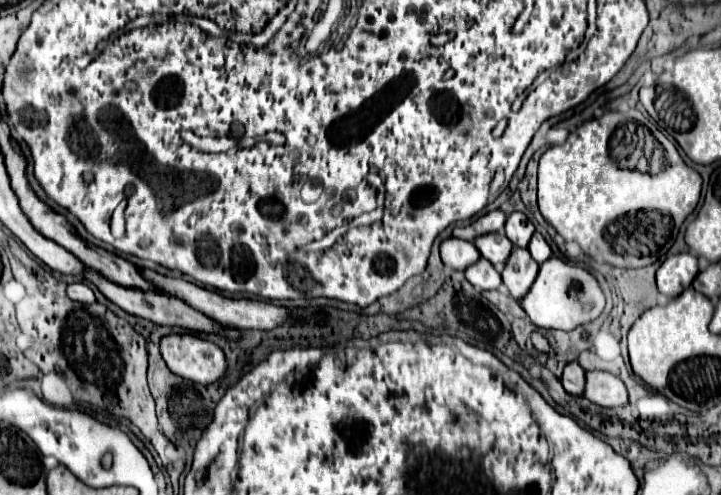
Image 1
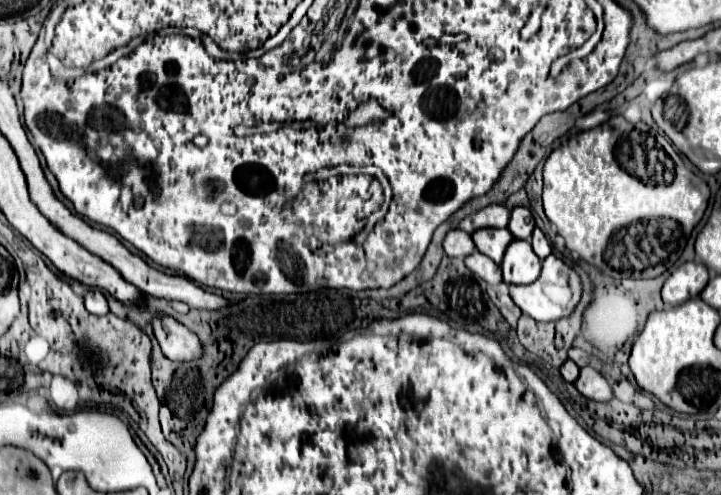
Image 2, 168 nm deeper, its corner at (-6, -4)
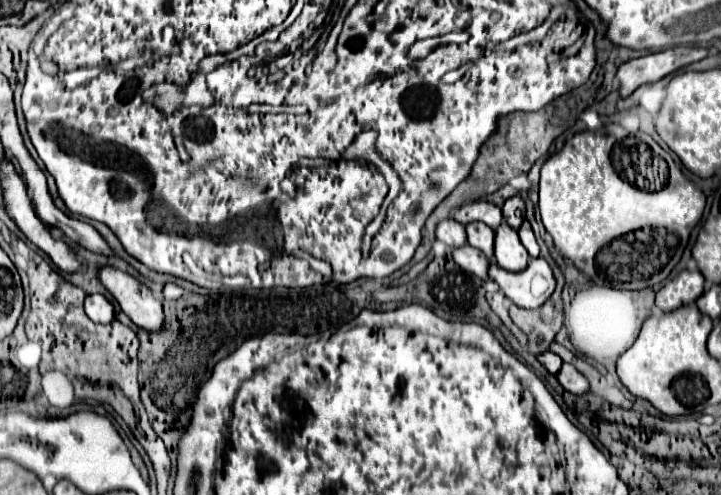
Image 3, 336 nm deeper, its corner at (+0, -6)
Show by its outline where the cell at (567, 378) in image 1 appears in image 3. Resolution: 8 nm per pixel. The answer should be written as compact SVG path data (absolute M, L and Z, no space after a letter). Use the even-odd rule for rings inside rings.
M546 351L546 353L538 355L538 361L540 361L552 375L556 375L556 373L560 371L560 367L562 367L562 359L560 359L558 355L554 355L552 351Z

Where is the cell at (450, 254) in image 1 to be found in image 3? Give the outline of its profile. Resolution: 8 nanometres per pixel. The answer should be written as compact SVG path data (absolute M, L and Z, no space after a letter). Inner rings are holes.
M444 219L436 227L436 239L446 243L448 247L462 247L466 243L466 231L464 225L460 225L454 219Z

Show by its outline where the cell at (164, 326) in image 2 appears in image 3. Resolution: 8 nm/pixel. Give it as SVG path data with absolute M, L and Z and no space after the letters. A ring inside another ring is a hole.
M112 267L100 269L98 275L100 275L100 281L114 295L114 299L120 303L122 311L138 327L142 327L148 333L156 333L166 327L162 301L156 299L148 287L144 287L134 277L122 273L118 269L112 269Z

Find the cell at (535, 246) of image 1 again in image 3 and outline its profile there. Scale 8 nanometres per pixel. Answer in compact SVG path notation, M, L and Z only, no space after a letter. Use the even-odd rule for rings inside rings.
M524 221L524 223L522 223L522 227L518 229L518 235L520 235L522 245L528 249L528 253L530 253L532 257L540 257L540 247L538 247L538 243L536 243L534 231L532 231L532 227L530 227L530 223L528 223L528 221Z

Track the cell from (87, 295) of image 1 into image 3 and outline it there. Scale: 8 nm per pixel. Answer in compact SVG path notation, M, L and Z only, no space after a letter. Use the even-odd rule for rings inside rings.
M88 295L84 311L94 323L110 323L114 319L114 307L104 295Z

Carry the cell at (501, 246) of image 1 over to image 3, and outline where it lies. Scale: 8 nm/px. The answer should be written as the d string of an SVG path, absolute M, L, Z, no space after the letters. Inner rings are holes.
M470 223L466 225L468 243L480 249L492 263L494 263L494 229L486 227L484 223Z

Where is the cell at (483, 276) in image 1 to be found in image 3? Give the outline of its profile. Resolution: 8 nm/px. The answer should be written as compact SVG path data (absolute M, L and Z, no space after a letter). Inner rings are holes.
M462 245L458 249L454 249L454 261L468 273L474 273L480 279L488 279L488 267L490 261L482 255L482 251L470 247L470 245Z

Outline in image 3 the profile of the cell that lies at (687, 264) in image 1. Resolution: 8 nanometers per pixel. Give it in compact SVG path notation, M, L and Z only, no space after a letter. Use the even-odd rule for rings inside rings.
M682 271L676 279L666 283L656 293L656 305L662 311L674 311L676 307L682 307L686 303L694 303L698 295L704 291L704 277L700 271Z

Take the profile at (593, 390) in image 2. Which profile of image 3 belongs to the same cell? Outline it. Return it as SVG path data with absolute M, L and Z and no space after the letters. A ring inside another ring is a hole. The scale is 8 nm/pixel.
M564 363L562 365L562 371L556 375L558 381L562 383L562 387L574 395L584 395L584 393L590 393L590 383L588 379L570 363Z

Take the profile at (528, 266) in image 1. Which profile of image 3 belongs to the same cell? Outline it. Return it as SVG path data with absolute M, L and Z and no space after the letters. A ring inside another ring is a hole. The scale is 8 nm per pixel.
M506 223L498 227L496 231L496 241L494 241L494 251L496 251L496 263L498 267L512 271L512 273L520 273L526 269L530 255L526 251L526 247L520 243L518 233L508 227Z

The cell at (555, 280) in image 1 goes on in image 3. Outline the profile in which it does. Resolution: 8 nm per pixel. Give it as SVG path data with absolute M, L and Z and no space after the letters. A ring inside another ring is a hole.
M544 257L530 259L526 271L520 275L490 265L490 279L496 281L500 291L520 309L540 309L556 289L556 277Z

